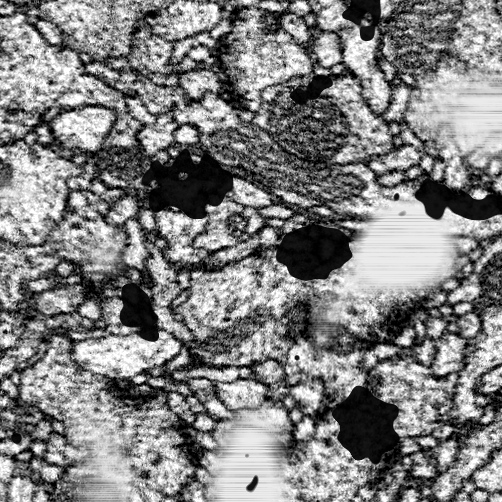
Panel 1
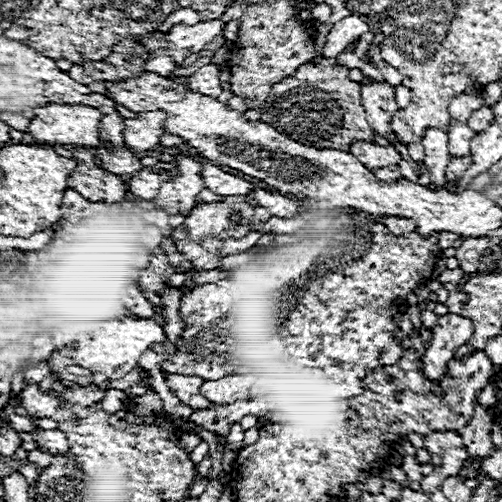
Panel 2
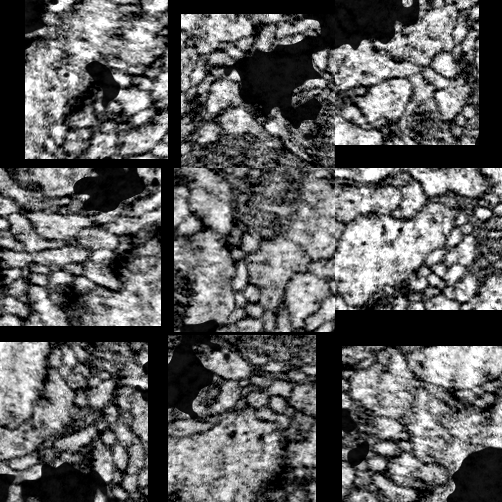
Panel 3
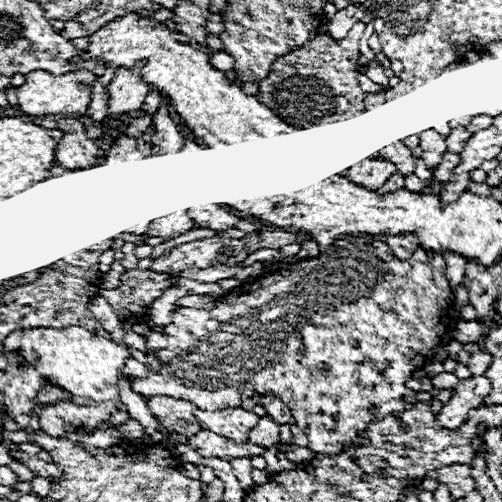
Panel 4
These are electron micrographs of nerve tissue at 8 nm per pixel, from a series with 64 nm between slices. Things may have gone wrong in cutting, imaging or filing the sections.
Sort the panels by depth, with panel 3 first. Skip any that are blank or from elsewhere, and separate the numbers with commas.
3, 1, 2, 4

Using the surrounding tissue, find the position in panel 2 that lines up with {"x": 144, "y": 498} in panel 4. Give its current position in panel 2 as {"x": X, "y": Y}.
{"x": 139, "y": 471}

